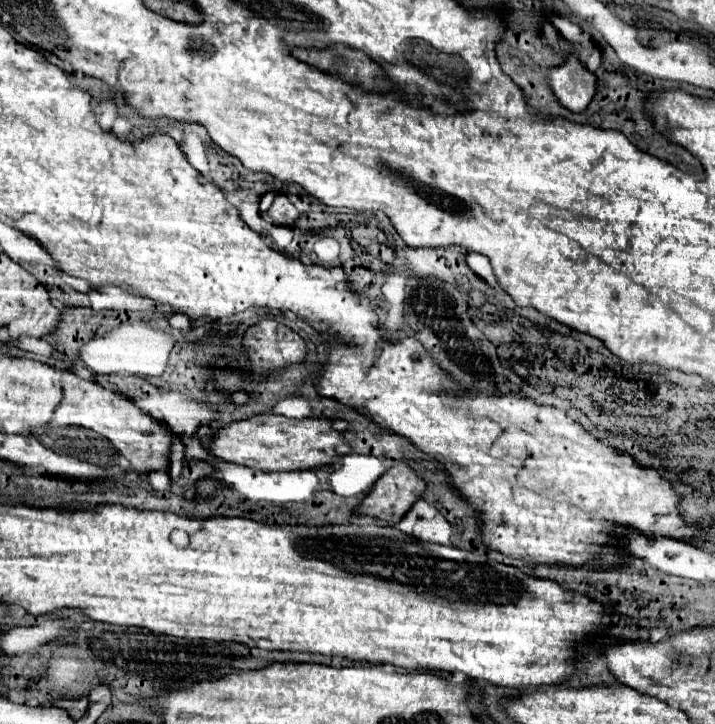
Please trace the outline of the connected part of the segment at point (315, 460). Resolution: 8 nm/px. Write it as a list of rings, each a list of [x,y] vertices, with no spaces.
[[[260,414],[222,426],[212,436],[210,452],[226,462],[242,464],[262,472],[314,470],[330,464],[336,458],[334,446],[338,442],[344,442],[344,438],[340,432],[332,430],[332,422],[326,418],[292,420],[276,414]]]

